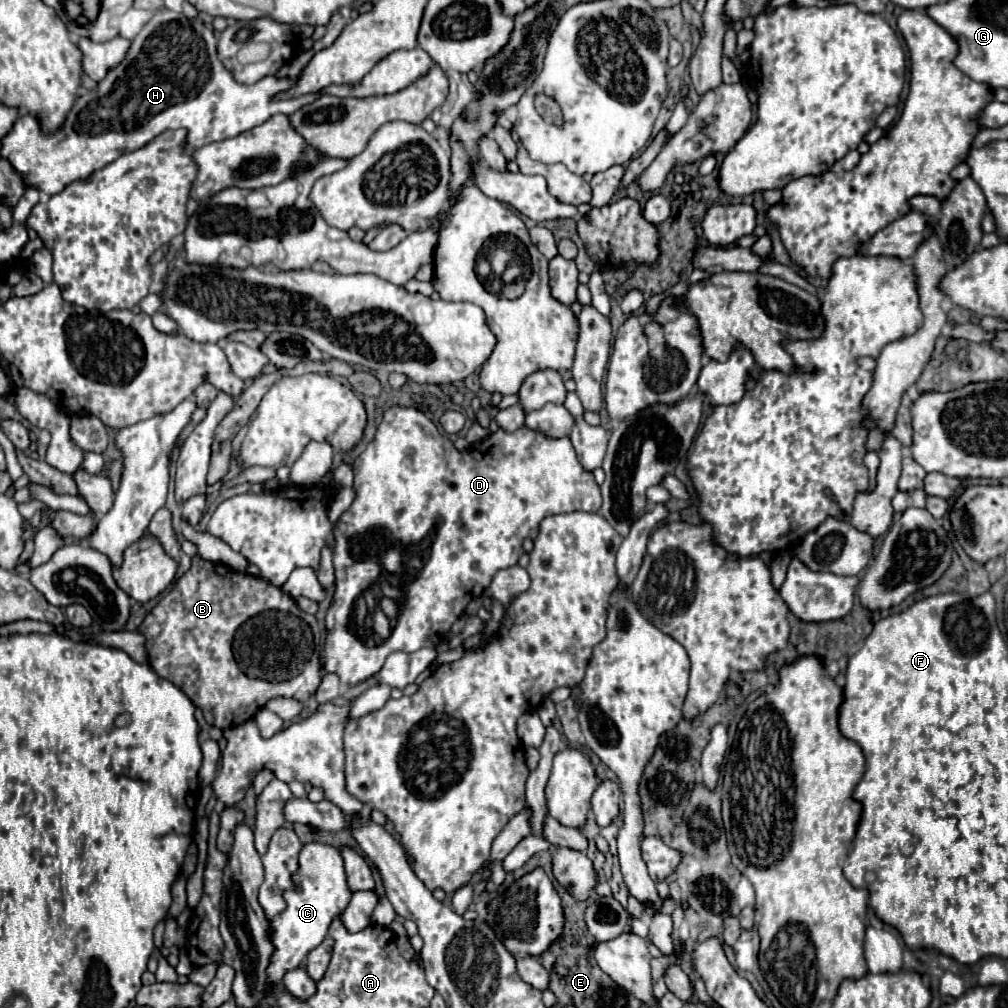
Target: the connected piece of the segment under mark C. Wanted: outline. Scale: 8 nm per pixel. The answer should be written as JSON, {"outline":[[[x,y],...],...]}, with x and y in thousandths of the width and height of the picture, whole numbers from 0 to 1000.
{"outline":[[[305,836],[297,848],[297,864],[293,866],[293,874],[297,876],[299,884],[285,884],[281,890],[285,894],[285,902],[279,904],[275,910],[269,912],[269,934],[273,938],[273,945],[265,959],[267,975],[279,977],[281,967],[287,961],[301,957],[301,951],[309,941],[313,941],[324,928],[324,922],[332,908],[338,908],[348,894],[344,868],[340,860],[338,846],[328,838],[318,836]]]}

